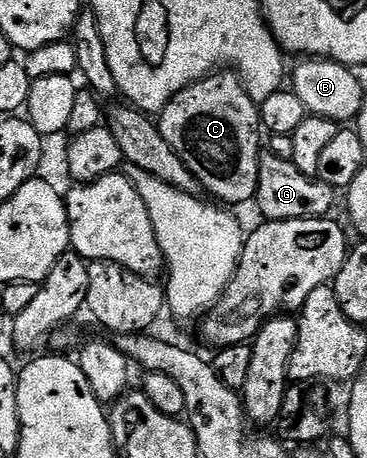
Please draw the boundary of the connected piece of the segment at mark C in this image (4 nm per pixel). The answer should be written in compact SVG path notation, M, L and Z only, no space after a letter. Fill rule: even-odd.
M214 72L183 88L159 114L159 125L167 144L201 181L202 191L210 190L222 203L256 199L263 153L261 112L236 73Z

